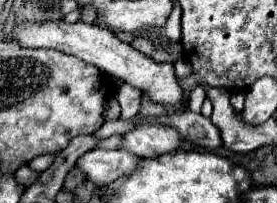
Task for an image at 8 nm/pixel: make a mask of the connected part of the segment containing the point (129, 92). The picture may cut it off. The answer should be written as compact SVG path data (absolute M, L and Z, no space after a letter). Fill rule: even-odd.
M123 84L117 90L115 96L117 96L119 104L121 104L121 118L129 120L129 118L135 118L139 114L139 106L141 106L141 94L139 94L139 90L133 90L133 86Z

